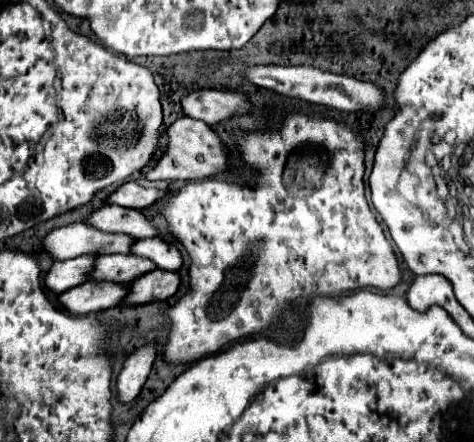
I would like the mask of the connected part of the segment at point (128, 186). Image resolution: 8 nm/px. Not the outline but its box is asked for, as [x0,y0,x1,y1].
[106,178,172,210]

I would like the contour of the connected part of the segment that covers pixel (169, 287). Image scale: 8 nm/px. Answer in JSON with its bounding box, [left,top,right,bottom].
[126,268,180,304]

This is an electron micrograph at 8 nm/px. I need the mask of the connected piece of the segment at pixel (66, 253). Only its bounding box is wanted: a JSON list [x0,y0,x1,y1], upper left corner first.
[44,224,134,260]

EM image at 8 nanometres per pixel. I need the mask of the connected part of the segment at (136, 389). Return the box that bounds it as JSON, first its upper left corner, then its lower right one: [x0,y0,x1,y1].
[116,340,160,402]

